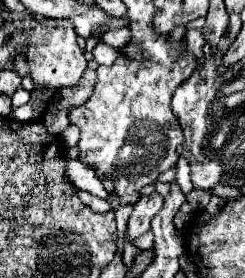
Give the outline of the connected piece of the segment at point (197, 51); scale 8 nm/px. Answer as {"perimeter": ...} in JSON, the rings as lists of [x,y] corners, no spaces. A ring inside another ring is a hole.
{"perimeter":[[[188,30],[186,32],[186,42],[188,42],[188,48],[190,52],[196,56],[196,62],[202,60],[202,46],[204,46],[204,36],[200,30]]]}

